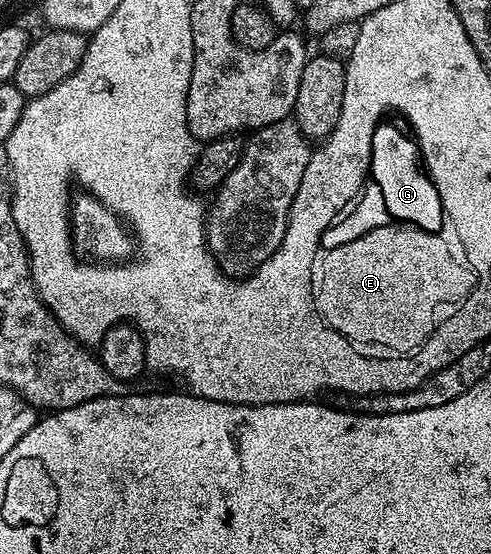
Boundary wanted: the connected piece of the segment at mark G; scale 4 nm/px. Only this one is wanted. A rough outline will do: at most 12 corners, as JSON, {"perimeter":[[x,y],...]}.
{"perimeter":[[387,122],[372,133],[370,179],[390,219],[440,233],[442,200],[420,146]]}

